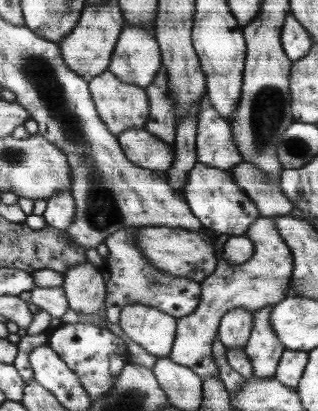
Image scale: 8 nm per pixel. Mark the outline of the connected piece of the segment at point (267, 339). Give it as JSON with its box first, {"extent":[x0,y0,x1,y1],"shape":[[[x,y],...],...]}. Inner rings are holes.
{"extent":[244,305,286,379],"shape":[[[267,305],[253,312],[255,324],[244,348],[258,379],[273,378],[286,349],[270,323],[274,307]]]}

